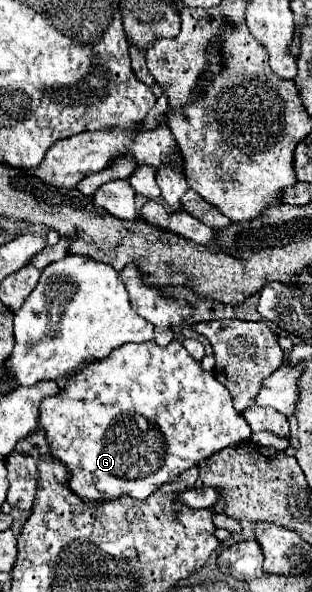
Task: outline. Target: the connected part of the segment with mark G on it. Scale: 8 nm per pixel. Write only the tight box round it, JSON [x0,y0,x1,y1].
[40,339,252,501]

